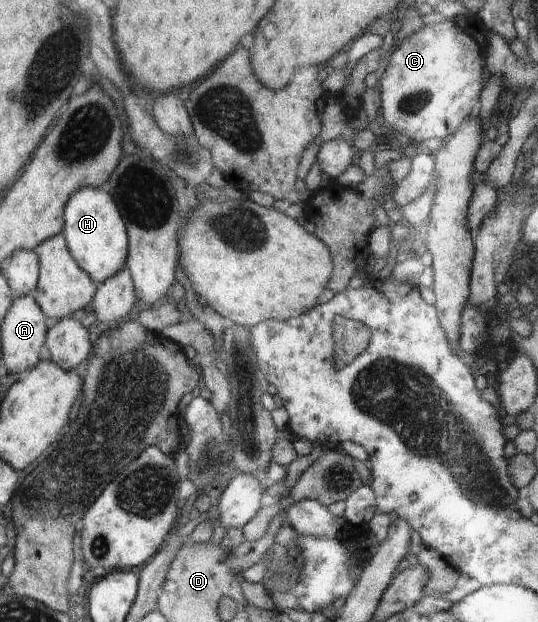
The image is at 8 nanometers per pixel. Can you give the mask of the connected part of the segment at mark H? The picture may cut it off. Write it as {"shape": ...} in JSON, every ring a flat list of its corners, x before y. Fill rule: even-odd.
{"shape":[[86,187,86,189,79,190,66,206,65,227,62,234,66,235,70,254,74,256,74,260,95,282,102,283,107,278,111,278,119,273,119,271,125,269,127,245,129,245,129,243,127,243,127,231,125,231,125,223,123,223,123,219,121,219,120,211,117,209,112,195,109,195,107,191,103,191,103,189,99,189,99,187]]}

